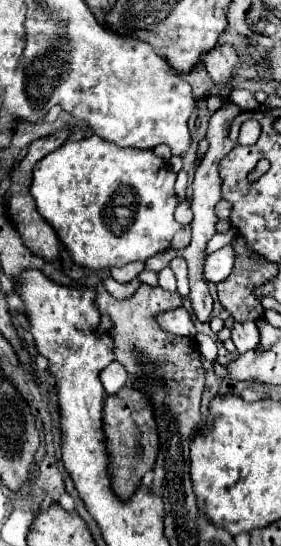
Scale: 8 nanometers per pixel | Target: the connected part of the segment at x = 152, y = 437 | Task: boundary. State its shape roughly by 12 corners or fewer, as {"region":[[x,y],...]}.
{"region":[[107,396],[103,432],[111,488],[129,500],[159,448],[149,400]]}

